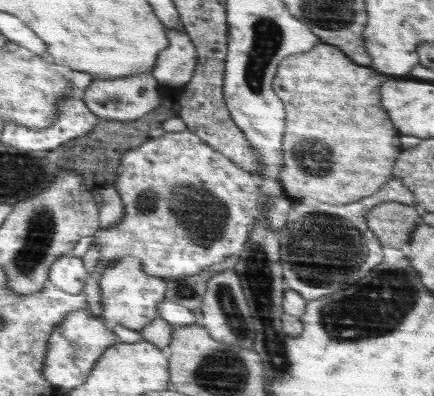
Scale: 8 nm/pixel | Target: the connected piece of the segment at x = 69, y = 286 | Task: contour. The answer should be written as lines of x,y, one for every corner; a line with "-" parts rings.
65,256
56,260
56,264
51,268
51,273
48,274
48,279
55,287
71,295
77,295
86,285
88,273
79,257

